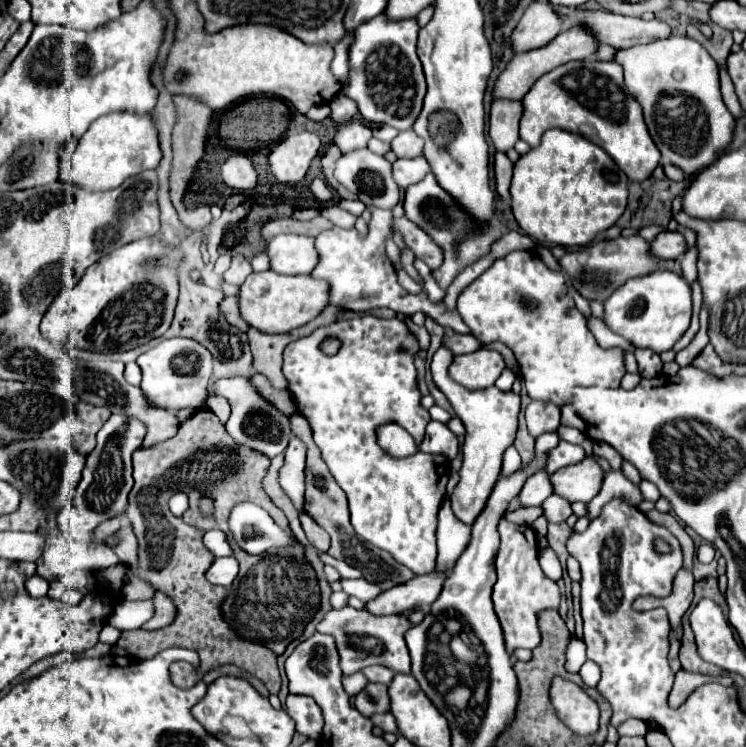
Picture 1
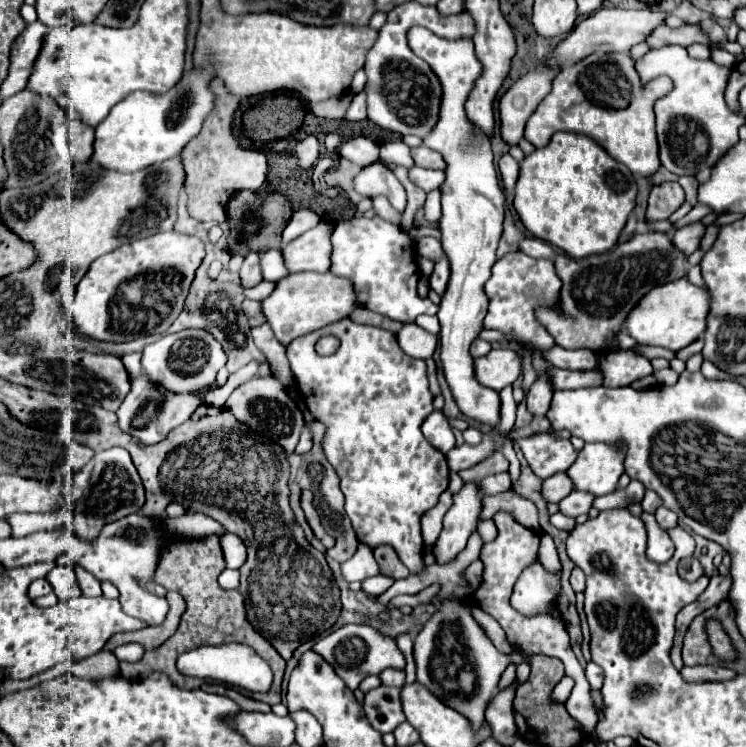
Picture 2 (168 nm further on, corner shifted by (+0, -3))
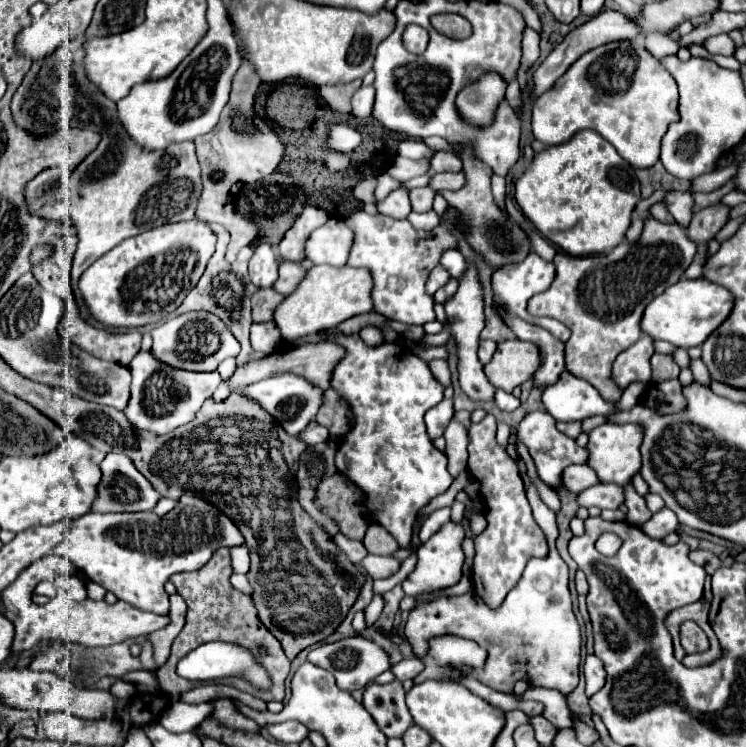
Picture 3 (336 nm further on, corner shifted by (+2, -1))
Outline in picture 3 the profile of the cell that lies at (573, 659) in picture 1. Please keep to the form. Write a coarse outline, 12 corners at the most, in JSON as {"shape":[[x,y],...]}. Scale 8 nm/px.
{"shape":[[528,688],[522,700],[544,702],[544,718],[572,728],[566,696],[548,688]]}

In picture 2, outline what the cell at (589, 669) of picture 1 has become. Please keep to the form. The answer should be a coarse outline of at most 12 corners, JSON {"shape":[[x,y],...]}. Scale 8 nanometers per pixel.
{"shape":[[586,664],[586,678],[592,690],[602,688],[602,668]]}

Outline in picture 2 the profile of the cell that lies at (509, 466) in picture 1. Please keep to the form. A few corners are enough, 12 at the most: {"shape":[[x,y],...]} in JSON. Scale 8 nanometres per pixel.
{"shape":[[500,472],[480,482],[482,494],[508,492],[510,474]]}

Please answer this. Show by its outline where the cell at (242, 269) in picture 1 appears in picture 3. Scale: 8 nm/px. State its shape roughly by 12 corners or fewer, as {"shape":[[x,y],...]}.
{"shape":[[260,244],[250,260],[250,280],[272,288],[278,280],[278,256]]}

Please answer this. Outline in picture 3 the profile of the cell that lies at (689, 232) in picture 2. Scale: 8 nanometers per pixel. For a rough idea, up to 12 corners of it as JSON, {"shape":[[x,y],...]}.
{"shape":[[718,202],[694,214],[688,236],[712,240],[728,222],[730,206]]}

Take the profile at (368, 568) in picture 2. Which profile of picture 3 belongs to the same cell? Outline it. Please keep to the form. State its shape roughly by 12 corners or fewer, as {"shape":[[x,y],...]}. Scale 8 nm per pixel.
{"shape":[[374,556],[362,560],[372,578],[388,578],[402,562],[396,556]]}

